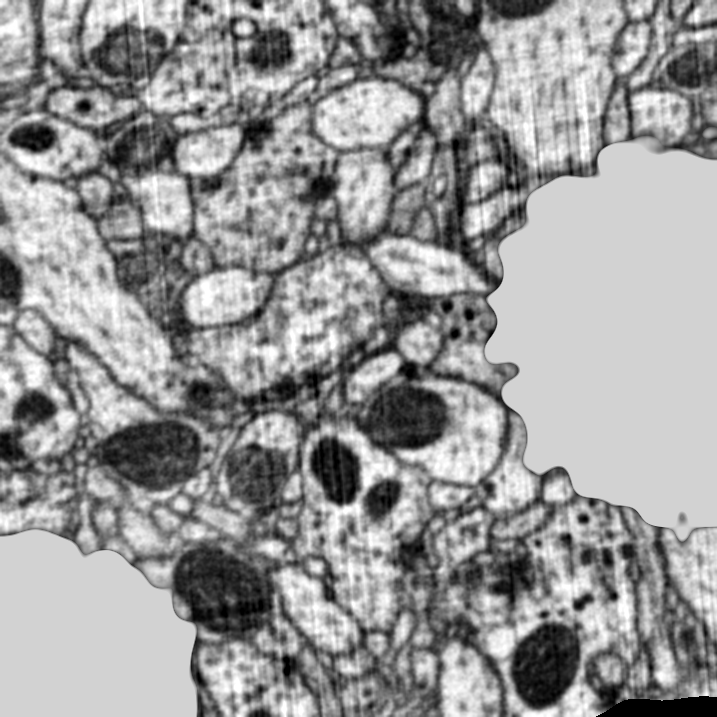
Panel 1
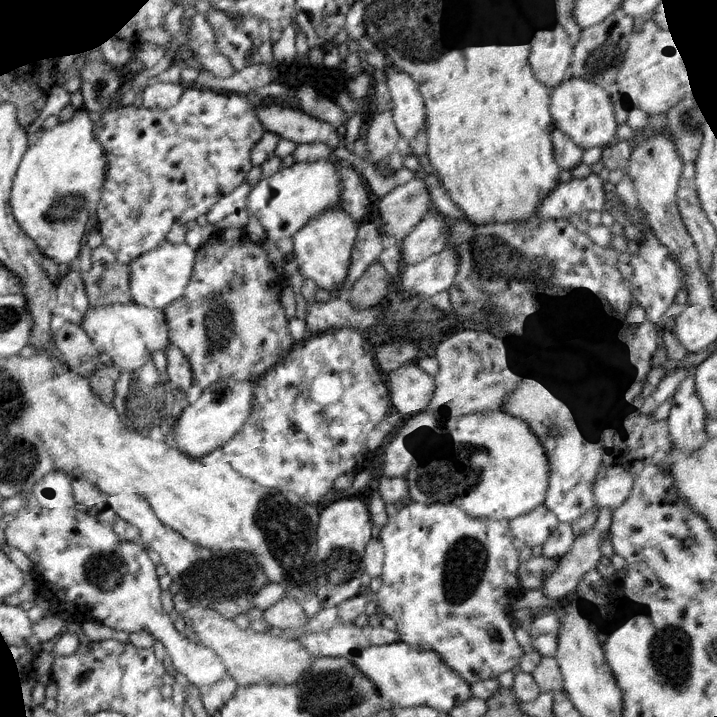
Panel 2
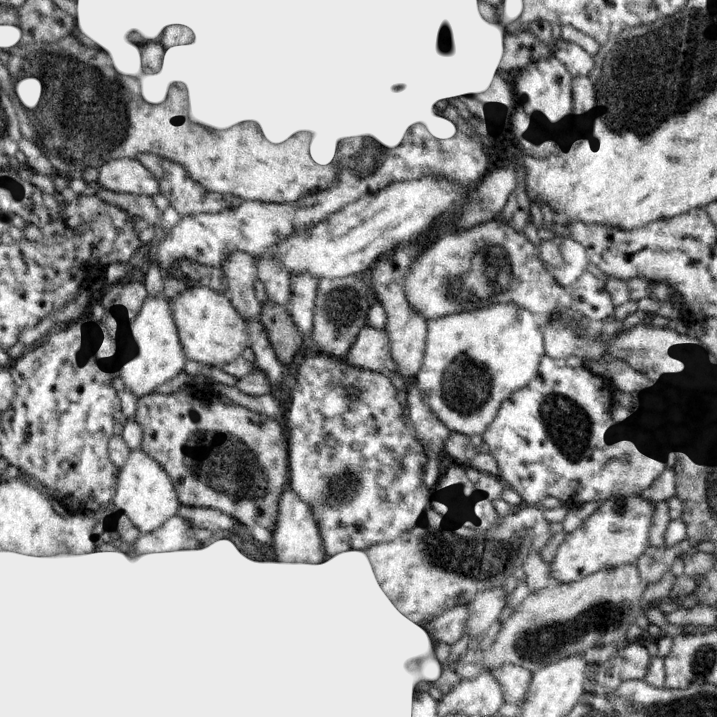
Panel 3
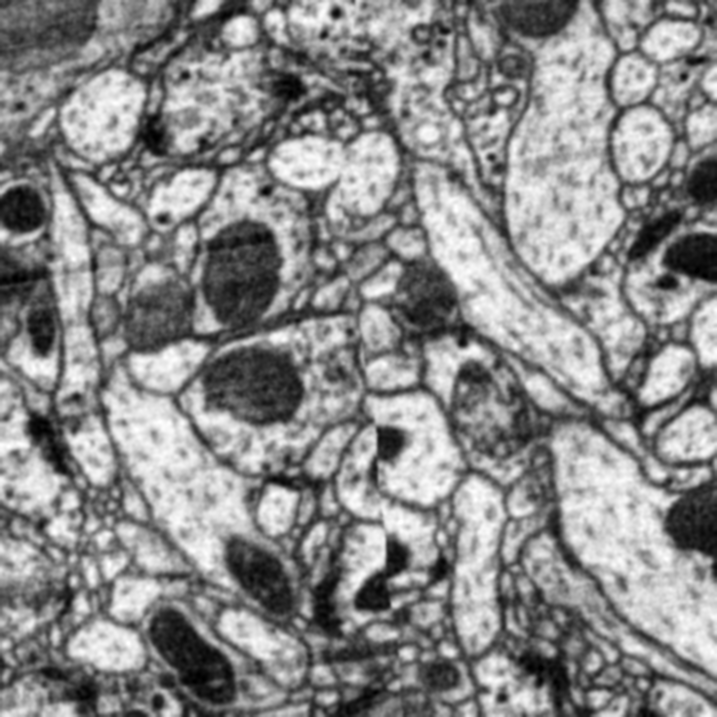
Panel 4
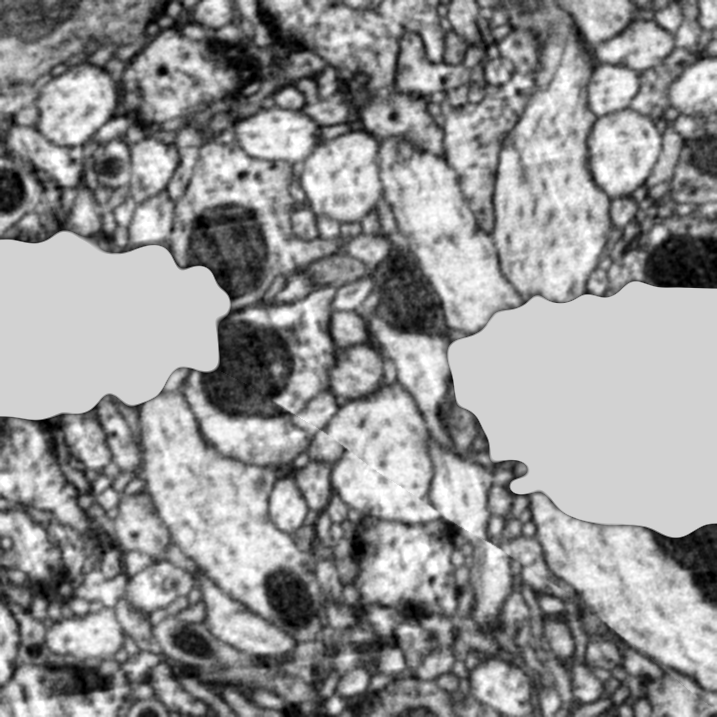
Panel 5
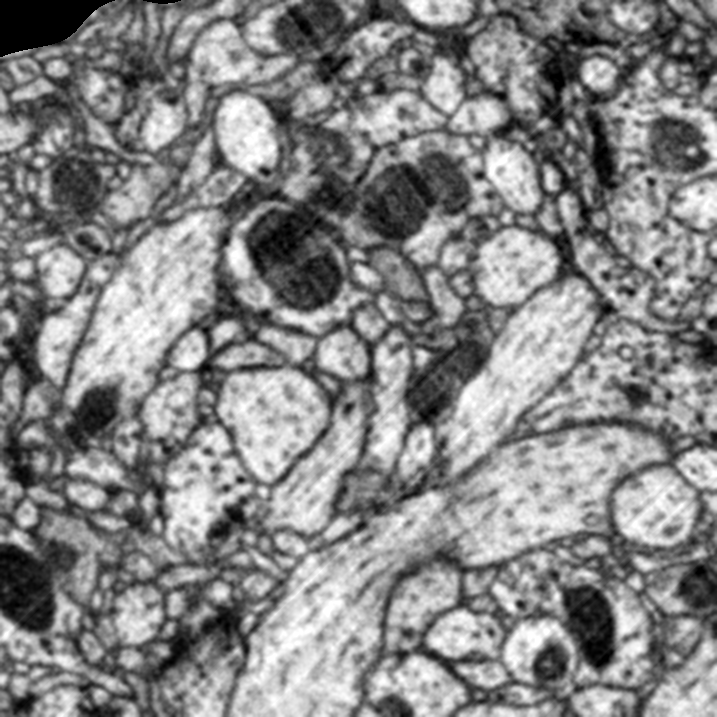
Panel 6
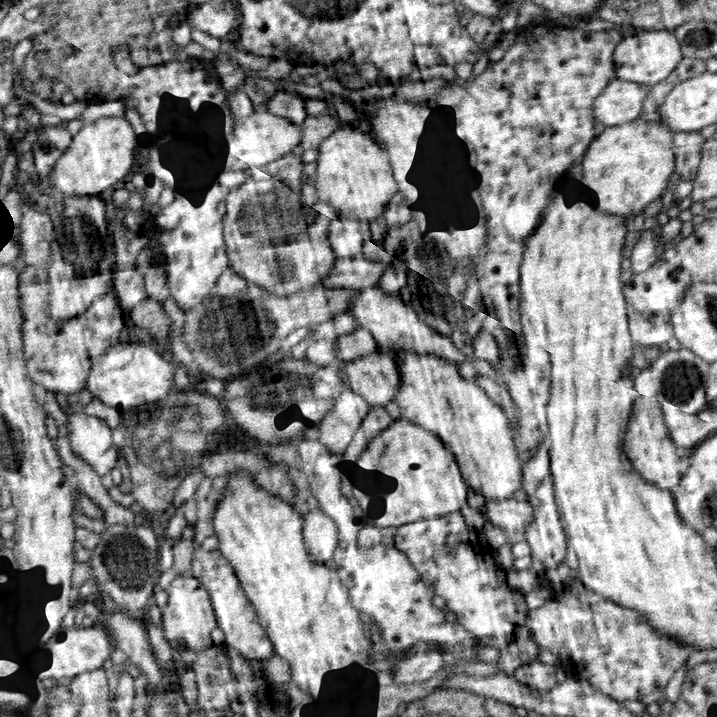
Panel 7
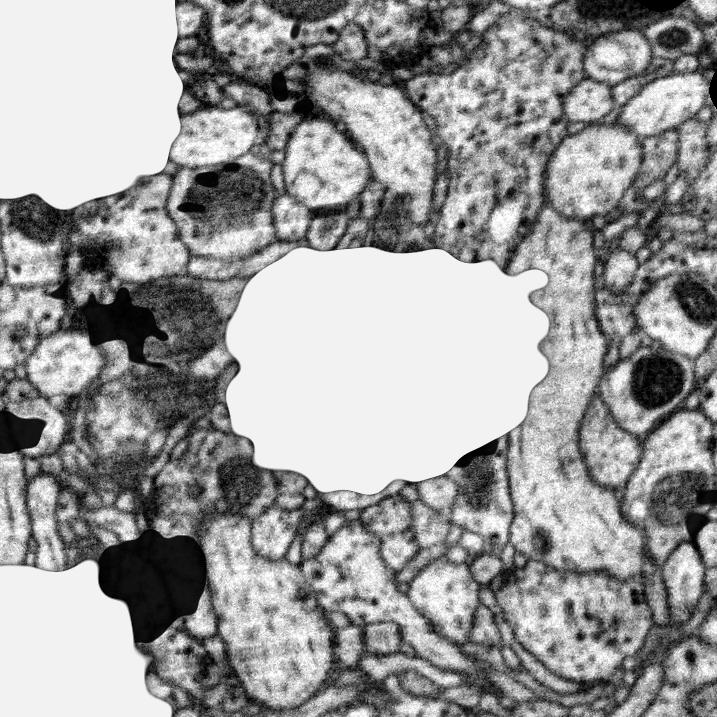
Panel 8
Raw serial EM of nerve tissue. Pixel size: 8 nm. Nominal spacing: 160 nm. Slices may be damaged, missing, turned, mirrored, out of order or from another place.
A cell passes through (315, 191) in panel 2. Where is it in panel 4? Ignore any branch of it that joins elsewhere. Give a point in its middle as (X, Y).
(312, 163)

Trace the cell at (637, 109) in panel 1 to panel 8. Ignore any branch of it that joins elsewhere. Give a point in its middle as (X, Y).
(590, 171)

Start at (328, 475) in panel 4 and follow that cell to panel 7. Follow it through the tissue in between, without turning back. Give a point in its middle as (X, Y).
(336, 432)

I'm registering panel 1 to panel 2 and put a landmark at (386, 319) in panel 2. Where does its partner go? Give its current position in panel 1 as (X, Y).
(398, 253)

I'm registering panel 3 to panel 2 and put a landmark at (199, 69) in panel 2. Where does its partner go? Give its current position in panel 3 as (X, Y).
(4, 335)

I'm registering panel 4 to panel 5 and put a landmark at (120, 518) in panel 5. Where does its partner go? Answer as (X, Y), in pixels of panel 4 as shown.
(109, 525)

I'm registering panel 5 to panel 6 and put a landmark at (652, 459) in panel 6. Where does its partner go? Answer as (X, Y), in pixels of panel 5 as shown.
(568, 133)

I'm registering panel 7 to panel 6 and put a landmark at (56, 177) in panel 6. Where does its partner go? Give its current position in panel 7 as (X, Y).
(106, 564)

